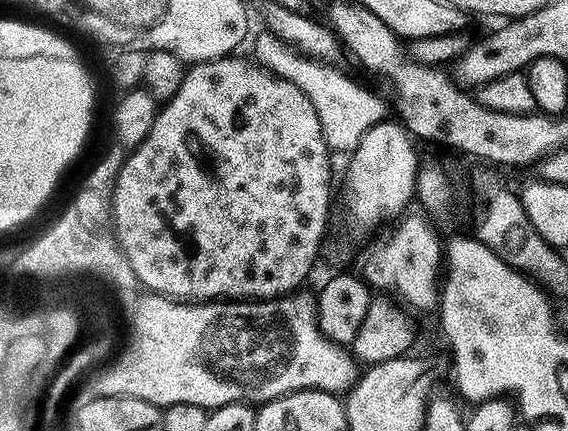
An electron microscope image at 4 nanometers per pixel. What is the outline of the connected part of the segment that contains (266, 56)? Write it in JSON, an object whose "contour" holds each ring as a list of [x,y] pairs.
{"contour":[[[262,31],[255,43],[253,60],[271,73],[299,87],[316,109],[320,119],[321,133],[325,137],[326,146],[333,152],[353,152],[360,139],[388,115],[388,105],[370,89],[354,81],[337,66],[313,60],[297,52],[292,46],[281,41],[269,31]]]}

